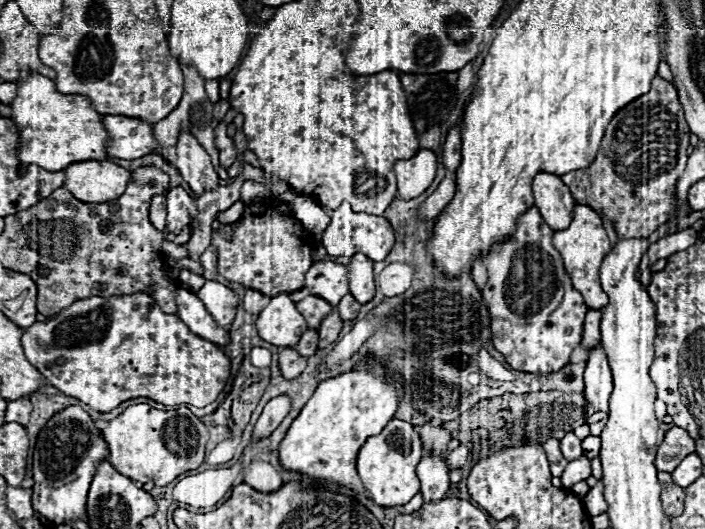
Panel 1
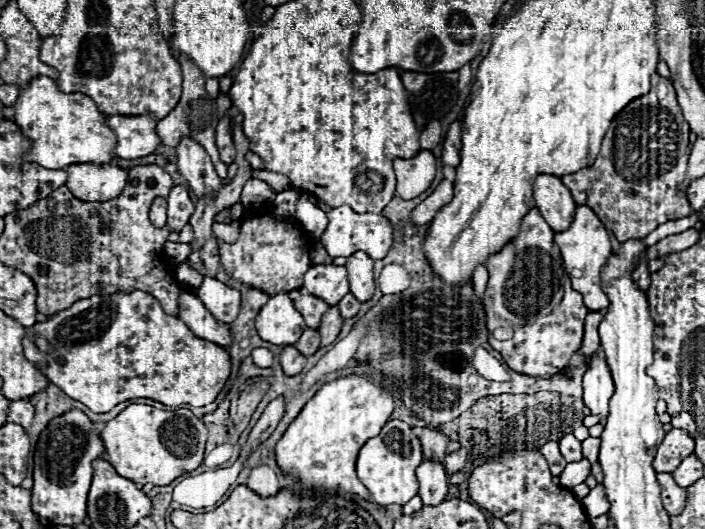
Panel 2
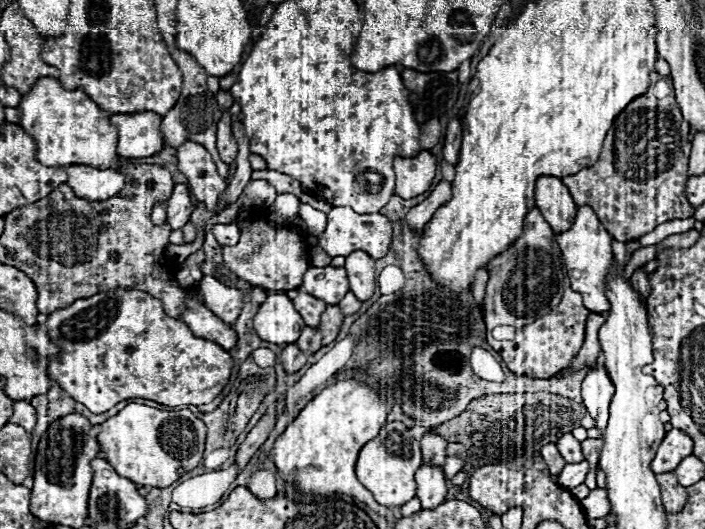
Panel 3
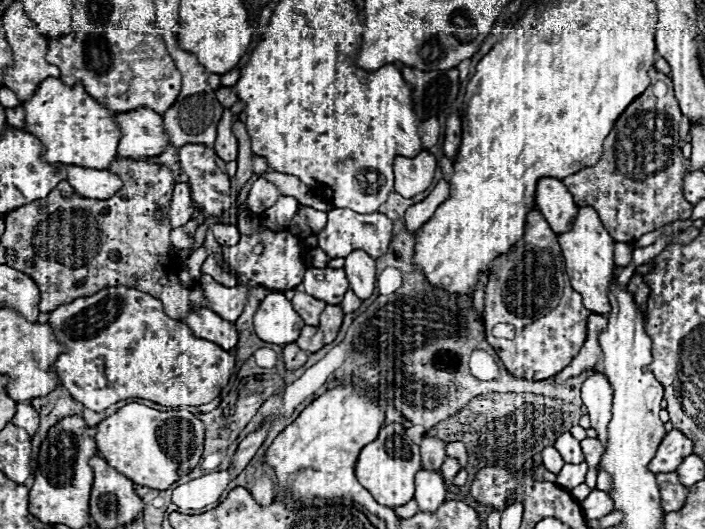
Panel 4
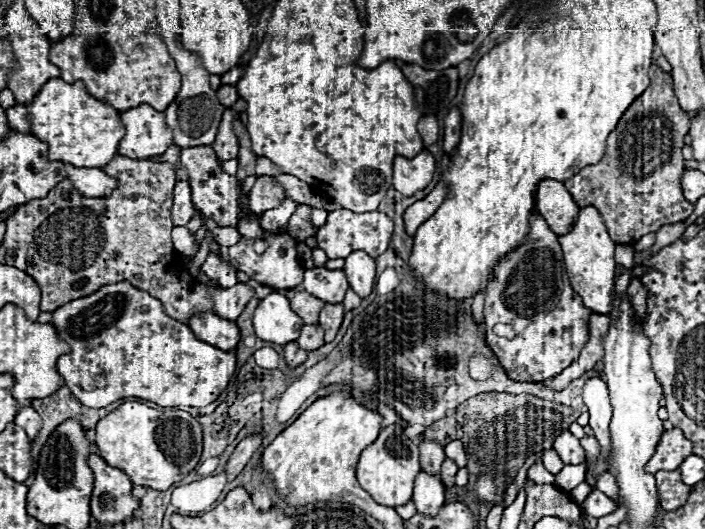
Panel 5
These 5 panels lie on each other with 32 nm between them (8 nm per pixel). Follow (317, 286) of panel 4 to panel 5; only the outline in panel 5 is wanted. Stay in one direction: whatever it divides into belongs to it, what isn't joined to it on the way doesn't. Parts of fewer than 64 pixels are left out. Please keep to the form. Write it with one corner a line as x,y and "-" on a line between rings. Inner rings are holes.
312,268
306,270
302,288
324,302
342,302
348,290
348,280
344,270
328,270
328,268

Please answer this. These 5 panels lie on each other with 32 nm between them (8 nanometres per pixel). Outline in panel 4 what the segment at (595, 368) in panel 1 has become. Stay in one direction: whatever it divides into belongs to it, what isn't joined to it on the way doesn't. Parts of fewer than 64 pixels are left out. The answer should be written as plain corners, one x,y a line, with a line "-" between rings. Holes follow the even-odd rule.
596,372
590,378
586,378
586,382
582,384
582,400
584,400
584,406
588,408
592,428
598,432
598,440
606,446
608,444
606,430
608,430
608,422
612,416
610,414
612,390
610,390
610,384
602,372

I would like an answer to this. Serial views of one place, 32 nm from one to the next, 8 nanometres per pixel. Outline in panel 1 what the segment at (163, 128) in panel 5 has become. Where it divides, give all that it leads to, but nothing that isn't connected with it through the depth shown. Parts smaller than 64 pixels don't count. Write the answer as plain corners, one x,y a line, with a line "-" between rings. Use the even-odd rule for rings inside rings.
104,116
104,126
112,134
112,142
108,146
108,154
112,158
136,160
158,148
154,124
142,118

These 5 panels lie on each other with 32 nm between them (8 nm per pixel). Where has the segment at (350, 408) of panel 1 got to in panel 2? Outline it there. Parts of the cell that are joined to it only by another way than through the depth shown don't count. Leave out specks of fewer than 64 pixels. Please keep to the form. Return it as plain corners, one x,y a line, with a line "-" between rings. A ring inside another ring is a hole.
352,374
352,376
346,376
346,378
338,378
334,382
328,382
314,394
312,400
308,400
308,404
302,408
302,412
296,416
296,420
288,426
284,436
278,440
278,444
274,448
276,464
278,464
278,468
282,470
284,476
290,474
290,476
294,476
292,480
298,480
298,486
300,486
302,492
308,492
308,494
346,492
346,494
354,494
354,496
370,502
380,512
386,512
386,508
378,506
370,498
370,492
358,480
358,476
356,476
356,458
358,458
360,448
370,438
380,434
380,430
388,422
392,410
394,410
394,398
390,396
390,392
386,388
382,388
380,382
372,382
368,376

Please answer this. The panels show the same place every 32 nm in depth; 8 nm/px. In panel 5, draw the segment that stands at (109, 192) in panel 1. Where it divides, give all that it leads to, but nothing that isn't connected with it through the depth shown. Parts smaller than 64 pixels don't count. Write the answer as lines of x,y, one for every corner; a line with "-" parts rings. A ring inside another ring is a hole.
64,164
68,178
74,182
74,186
88,198
100,198
106,196
114,182
108,174
104,174
100,168
76,168
70,164

